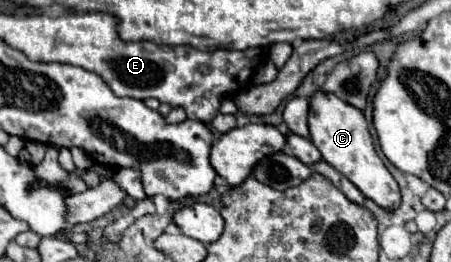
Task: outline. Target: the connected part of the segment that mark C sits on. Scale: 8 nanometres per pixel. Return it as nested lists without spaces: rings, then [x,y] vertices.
[[[321,90],[313,92],[309,102],[311,102],[311,114],[309,114],[311,142],[321,152],[323,160],[329,162],[345,178],[349,178],[363,192],[363,196],[373,200],[377,206],[381,208],[399,206],[401,200],[399,186],[373,148],[373,140],[363,112],[355,110],[355,106],[343,102],[341,98],[335,98],[335,94],[327,94]]]

